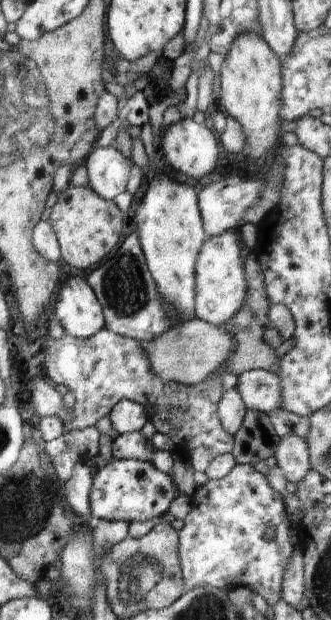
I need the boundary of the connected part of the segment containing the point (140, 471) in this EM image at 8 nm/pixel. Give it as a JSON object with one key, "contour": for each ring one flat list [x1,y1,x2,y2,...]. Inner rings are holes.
{"contour":[[113,459,96,471,89,502,91,516,123,522,145,522,167,518,171,501,179,494,173,479,148,461]]}

